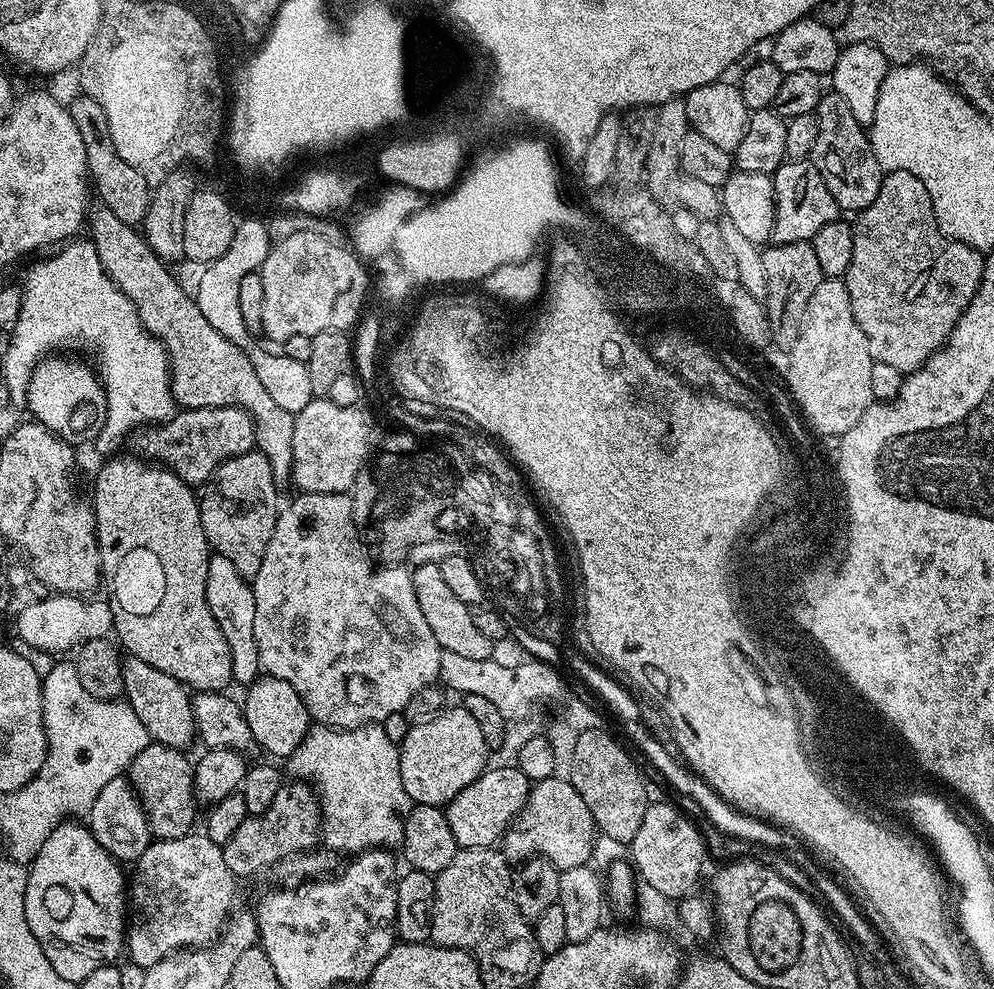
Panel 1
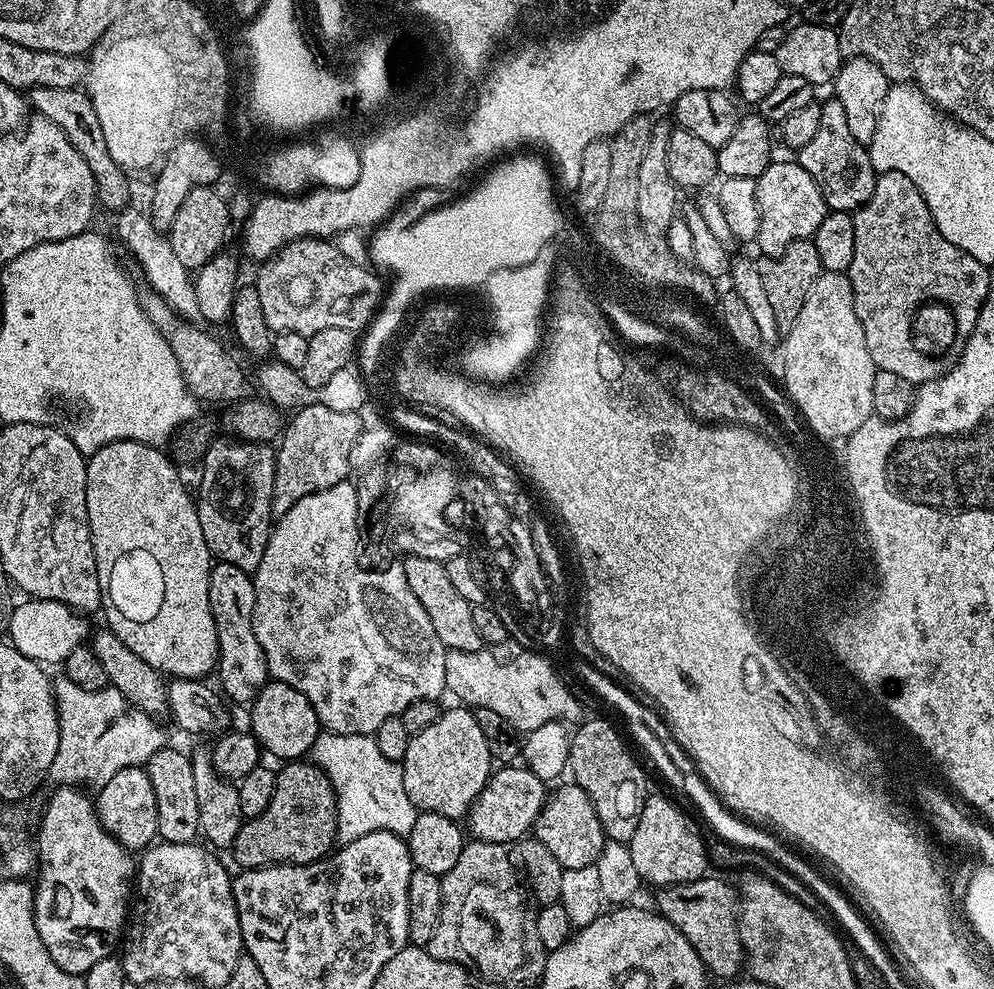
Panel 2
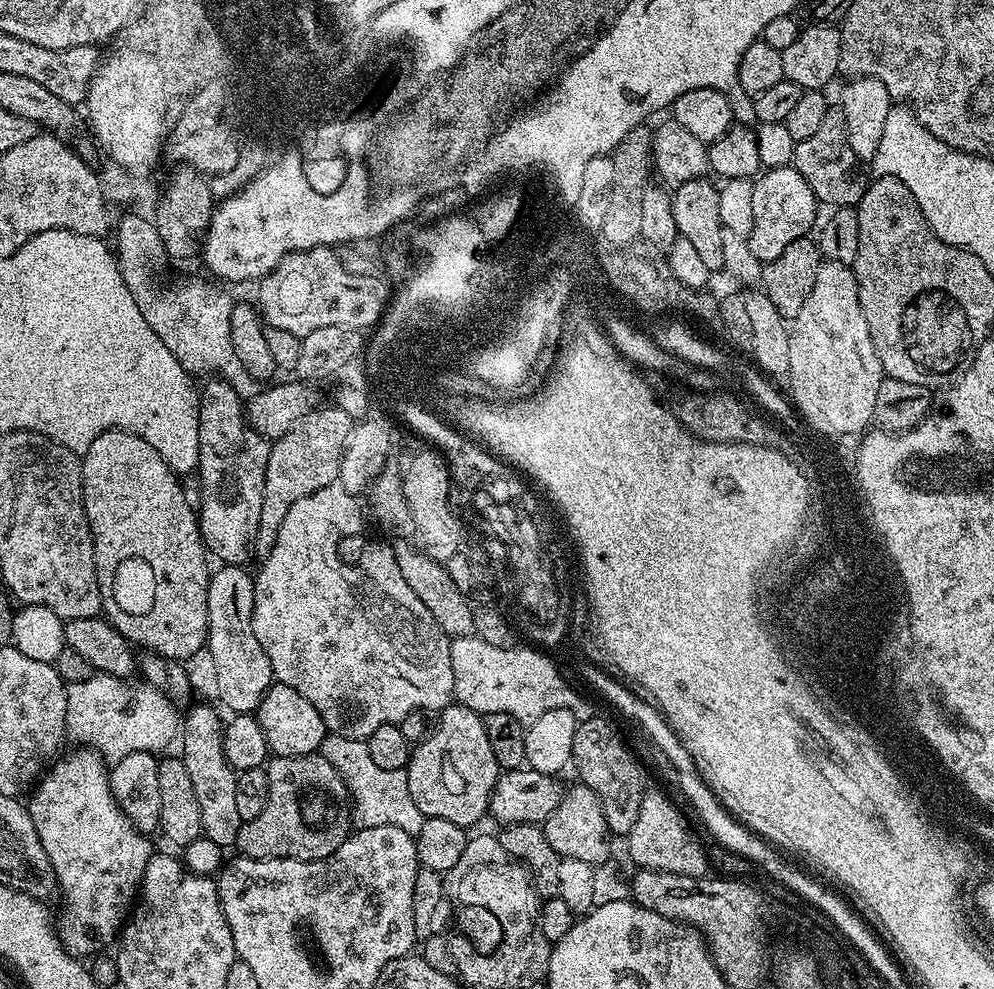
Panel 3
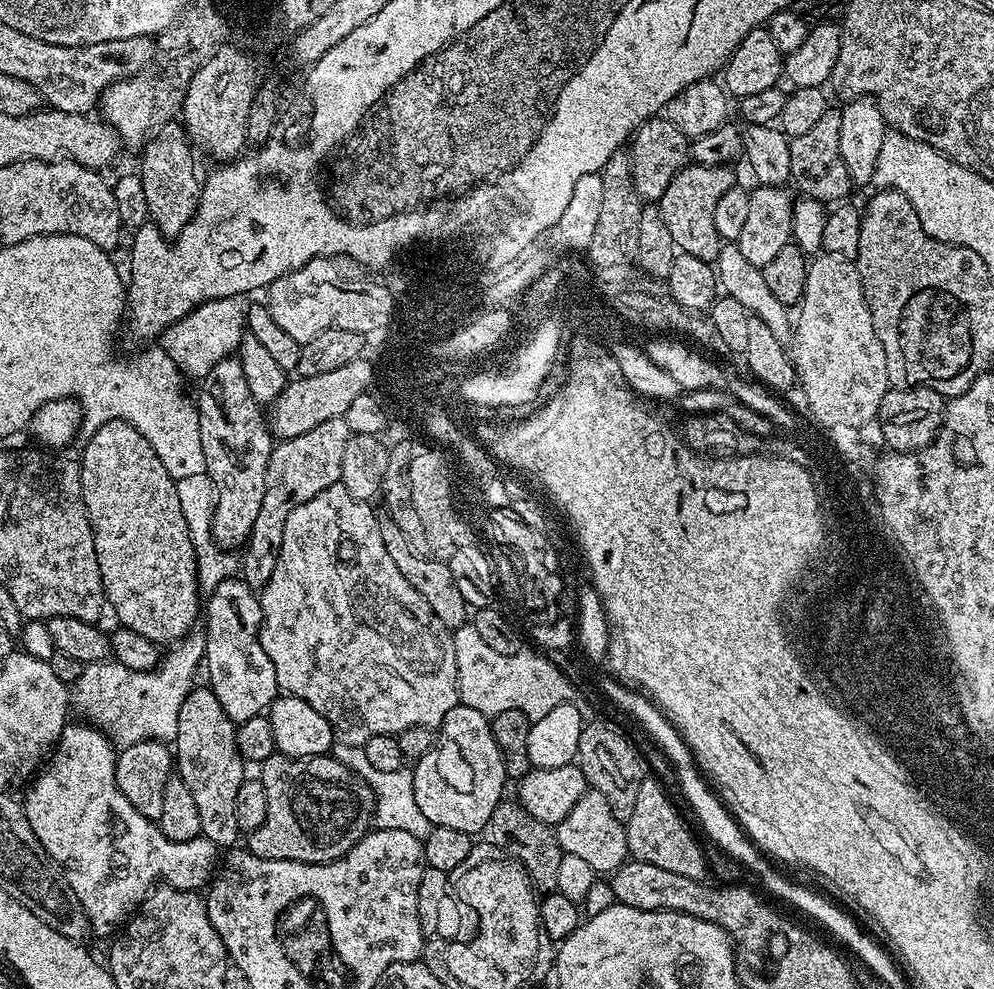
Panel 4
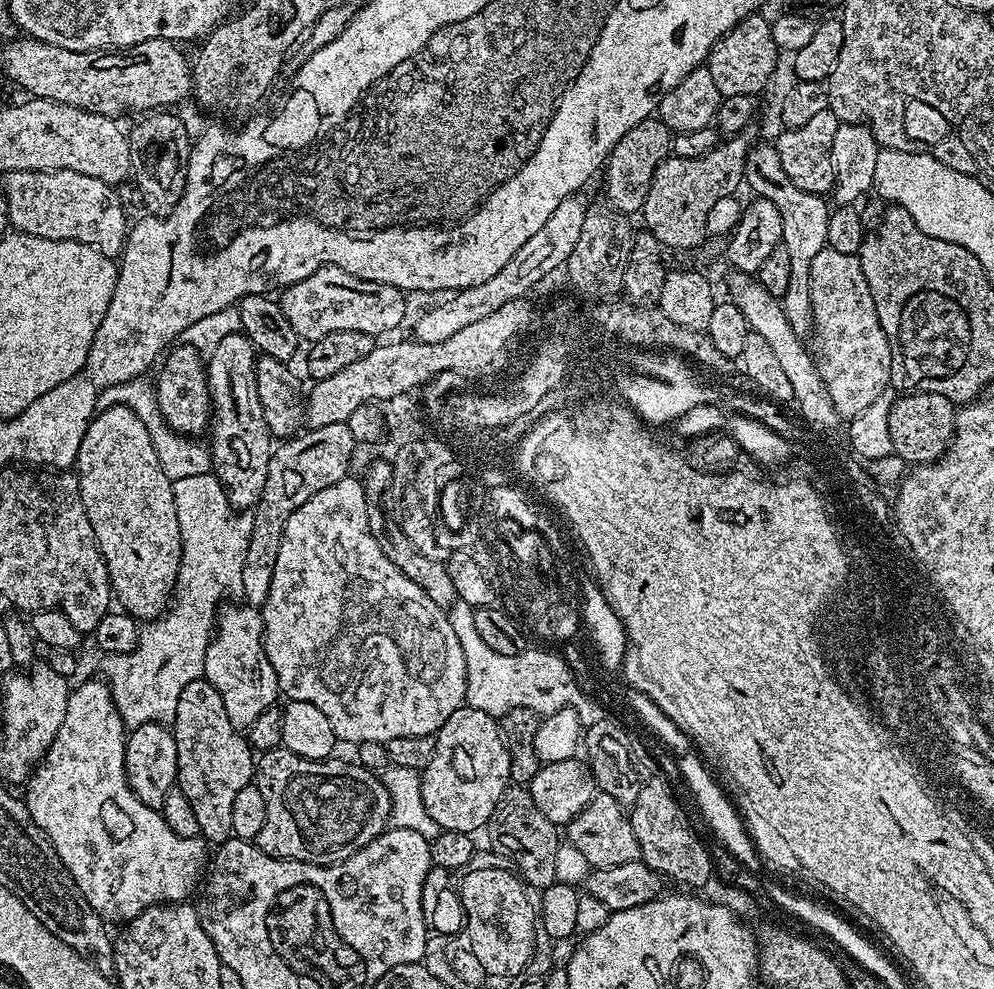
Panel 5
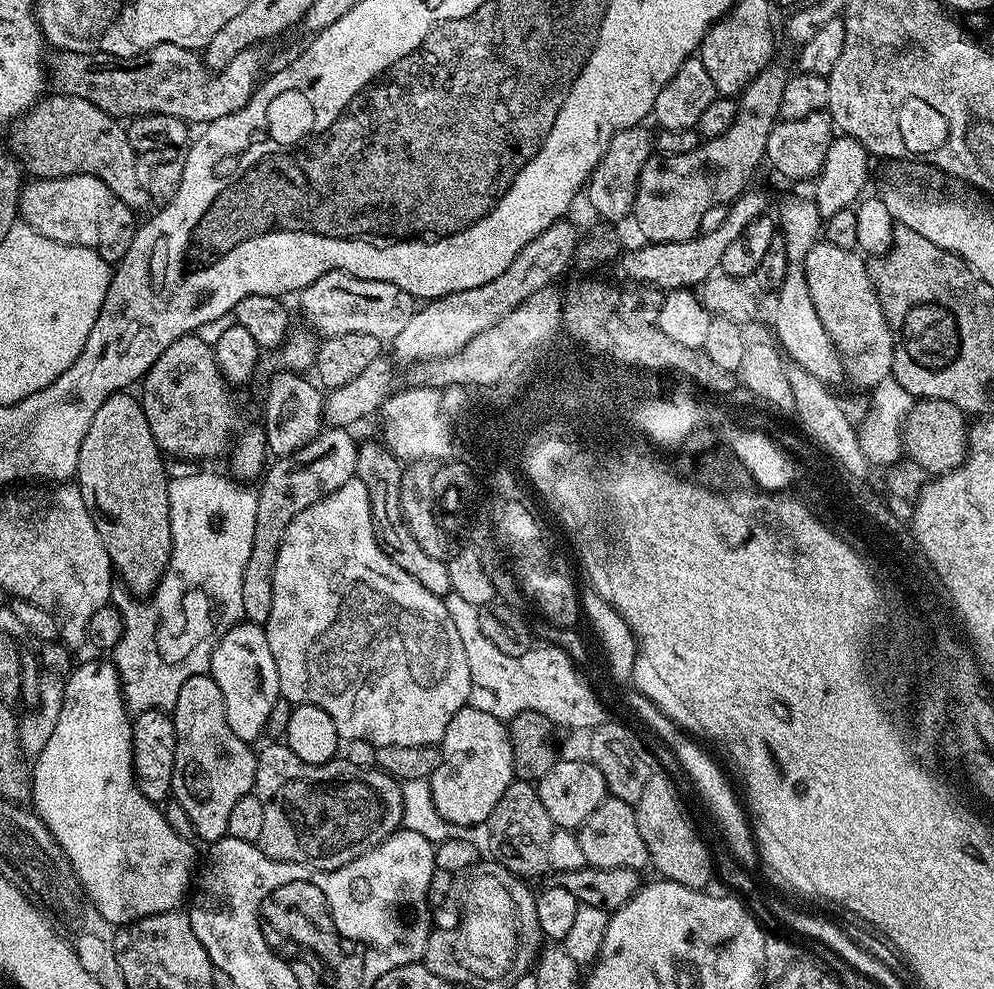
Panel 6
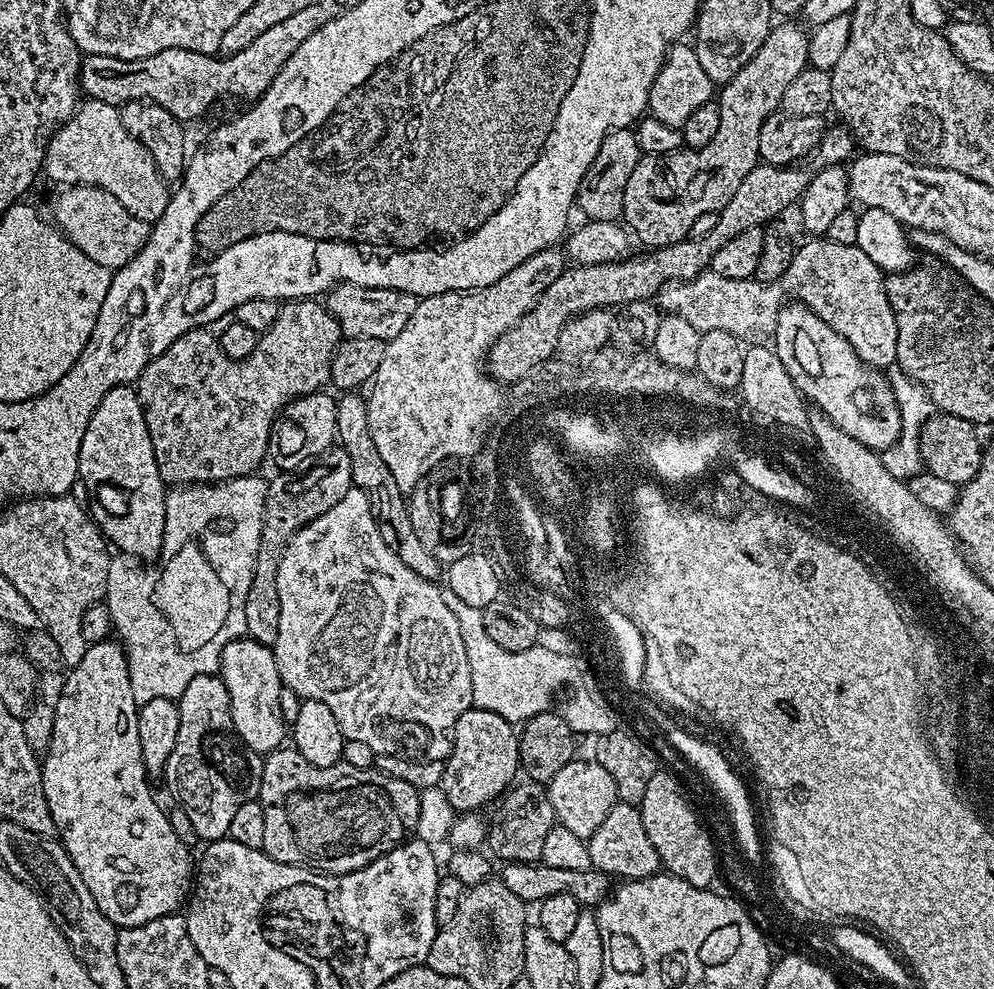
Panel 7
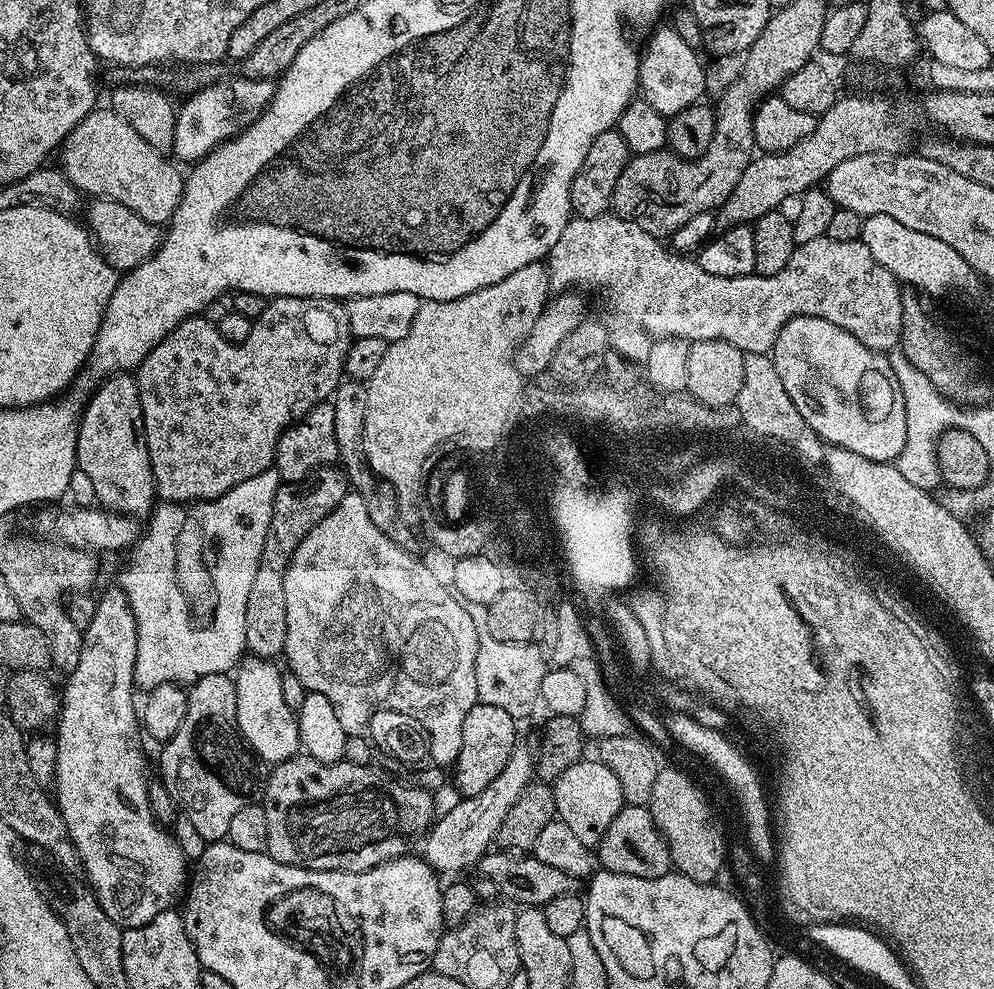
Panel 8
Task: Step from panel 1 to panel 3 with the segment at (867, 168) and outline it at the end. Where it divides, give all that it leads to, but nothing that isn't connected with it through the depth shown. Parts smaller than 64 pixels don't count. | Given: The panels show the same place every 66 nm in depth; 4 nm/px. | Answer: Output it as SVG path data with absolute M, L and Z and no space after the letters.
M829 107L826 118L822 118L818 131L810 134L810 138L795 141L790 164L791 167L798 170L798 174L802 174L802 178L806 178L806 182L810 182L810 190L814 190L816 199L821 205L828 204L827 206L832 208L847 208L859 204L866 187L866 179L864 180L864 172L860 169L863 168L862 161L854 154L854 150L850 150L850 142L846 138L846 118L840 107Z

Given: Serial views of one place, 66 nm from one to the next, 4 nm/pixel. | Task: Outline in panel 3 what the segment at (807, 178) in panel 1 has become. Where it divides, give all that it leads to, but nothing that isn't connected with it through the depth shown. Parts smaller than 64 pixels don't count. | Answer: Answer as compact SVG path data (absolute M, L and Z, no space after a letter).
M791 166L767 169L755 177L752 189L754 226L750 226L750 234L746 239L754 258L767 262L778 258L778 254L782 254L790 242L811 233L812 223L813 228L817 223L818 201L814 190L810 190L810 182L806 182L806 178L802 178L802 174L798 174L798 170Z

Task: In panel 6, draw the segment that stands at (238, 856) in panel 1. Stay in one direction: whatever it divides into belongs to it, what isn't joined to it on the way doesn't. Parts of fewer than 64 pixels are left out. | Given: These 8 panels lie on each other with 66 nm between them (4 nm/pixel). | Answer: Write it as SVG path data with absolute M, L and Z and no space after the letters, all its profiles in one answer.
M268 742L256 758L254 794L262 802L263 825L258 846L272 860L302 864L321 872L354 862L401 827L402 784L380 770L352 765L345 758L329 764L302 762L284 742Z

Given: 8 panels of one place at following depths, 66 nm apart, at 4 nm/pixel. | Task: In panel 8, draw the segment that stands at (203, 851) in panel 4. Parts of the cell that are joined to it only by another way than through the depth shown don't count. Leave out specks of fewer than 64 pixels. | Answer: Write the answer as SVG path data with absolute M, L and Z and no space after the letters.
M112 586L105 590L96 600L96 609L94 610L94 618L90 618L90 626L83 629L83 640L81 642L81 653L78 657L78 666L74 667L72 672L67 673L68 680L62 684L62 695L60 696L60 714L55 721L54 739L56 741L56 782L54 785L54 803L59 808L62 818L66 822L66 830L70 834L70 838L74 842L74 846L80 855L80 866L83 875L86 877L87 883L90 885L92 892L96 895L96 900L102 906L102 910L106 910L106 918L110 918L121 929L137 928L146 922L150 922L150 918L154 918L158 914L169 911L173 907L172 904L181 899L182 893L186 888L186 872L184 876L184 867L186 861L182 850L176 845L176 837L164 832L155 816L152 814L152 807L148 801L148 785L149 777L144 777L144 748L140 745L142 741L142 724L138 719L138 700L132 697L134 693L134 681L136 679L136 651L138 650L138 638L136 637L136 623L134 616L130 610L130 604L126 598L126 594L118 586Z

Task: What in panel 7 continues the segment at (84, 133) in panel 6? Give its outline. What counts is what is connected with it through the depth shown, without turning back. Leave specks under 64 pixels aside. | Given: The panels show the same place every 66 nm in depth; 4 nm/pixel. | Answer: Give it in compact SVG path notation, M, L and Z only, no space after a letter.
M85 99L72 113L71 118L64 121L53 132L44 151L42 172L45 177L48 175L56 183L56 186L74 184L98 186L102 190L106 190L106 194L114 194L114 198L118 198L118 202L122 202L122 206L126 206L126 210L130 210L130 214L134 214L134 218L139 220L155 222L158 218L162 218L168 205L170 188L157 170L152 156L142 146L142 142L138 142L130 134L130 130L126 130L120 117L120 108L101 100Z

